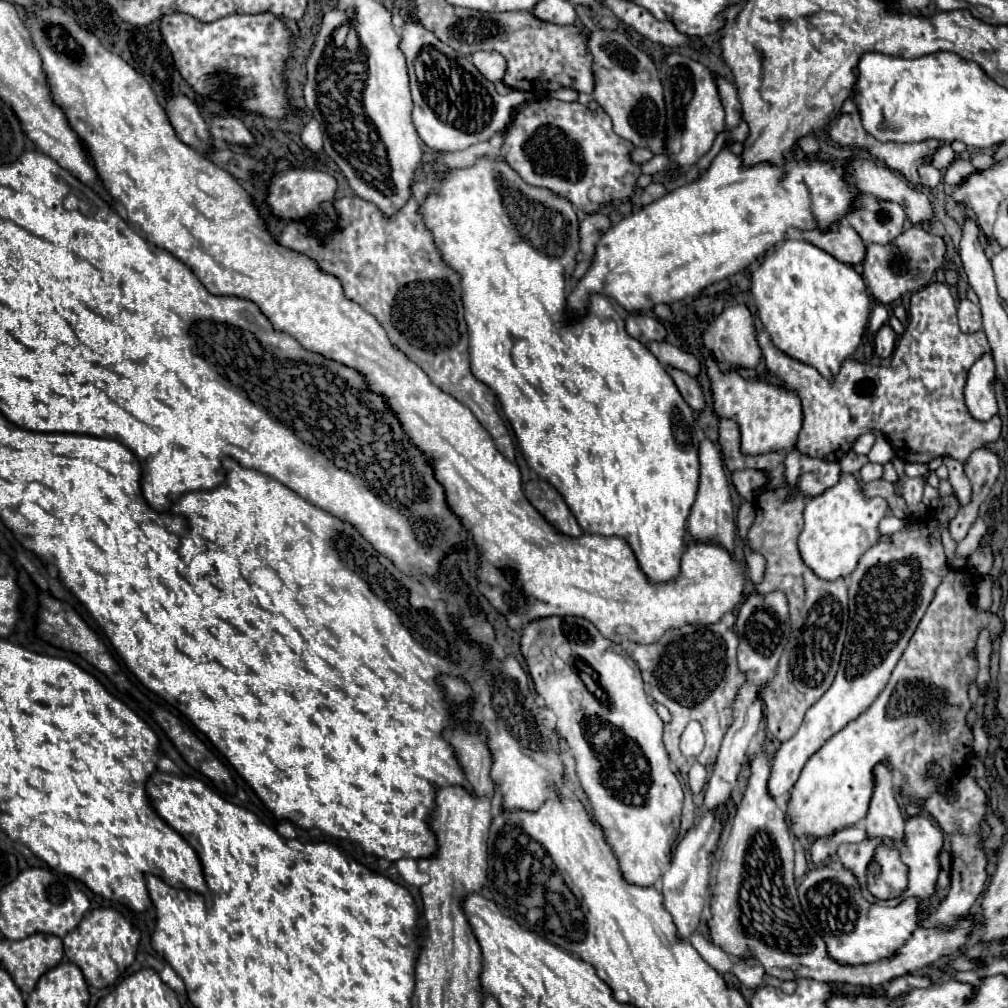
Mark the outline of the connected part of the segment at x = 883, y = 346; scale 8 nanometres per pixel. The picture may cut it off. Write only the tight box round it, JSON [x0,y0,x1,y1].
[874,324,896,358]

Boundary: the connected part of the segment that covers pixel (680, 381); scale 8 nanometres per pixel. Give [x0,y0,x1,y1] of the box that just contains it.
[666,366,704,410]

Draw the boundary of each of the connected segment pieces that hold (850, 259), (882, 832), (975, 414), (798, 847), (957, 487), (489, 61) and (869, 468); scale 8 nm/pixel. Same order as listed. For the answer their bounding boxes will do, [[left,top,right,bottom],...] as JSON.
[[802,220,866,264],[864,762,904,842],[964,354,998,420],[794,838,810,879],[944,456,972,504],[472,52,506,82],[860,462,882,482]]

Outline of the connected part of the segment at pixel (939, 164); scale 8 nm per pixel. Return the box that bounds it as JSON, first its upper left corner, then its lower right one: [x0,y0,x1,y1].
[932,144,956,172]

